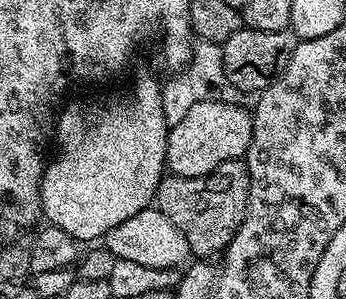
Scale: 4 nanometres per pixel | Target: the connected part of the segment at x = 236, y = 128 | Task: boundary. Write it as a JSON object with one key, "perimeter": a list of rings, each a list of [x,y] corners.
{"perimeter":[[[216,99],[198,102],[191,110],[180,113],[172,121],[165,163],[174,176],[199,178],[211,174],[223,162],[240,160],[251,146],[253,133],[253,113],[241,104],[228,104],[226,100]]]}

